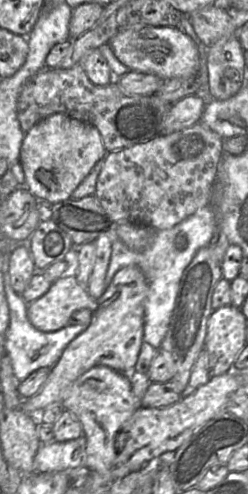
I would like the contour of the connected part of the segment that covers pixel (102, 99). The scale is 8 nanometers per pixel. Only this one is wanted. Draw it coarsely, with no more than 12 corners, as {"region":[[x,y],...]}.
{"region":[[81,63],[24,86],[27,133],[64,113],[98,129],[107,152],[158,136],[170,107],[156,94],[94,85]]}

